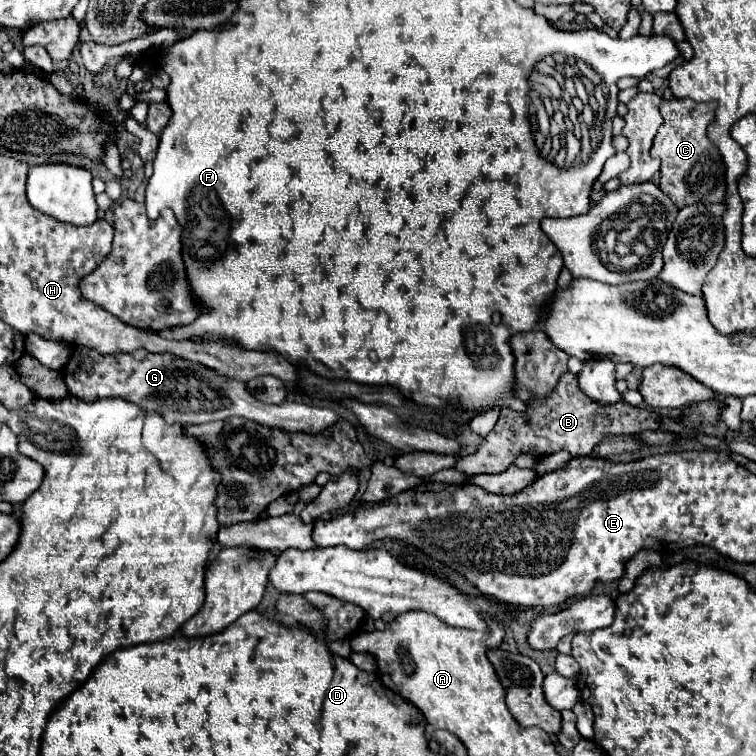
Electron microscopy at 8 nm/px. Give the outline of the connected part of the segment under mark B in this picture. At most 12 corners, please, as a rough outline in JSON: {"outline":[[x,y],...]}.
{"outline":[[567,370],[527,414],[503,408],[453,468],[497,474],[527,450],[591,454],[607,434],[657,430],[663,416],[591,400]]}

